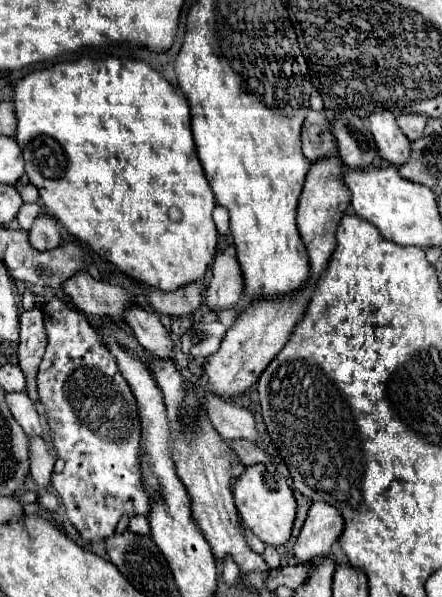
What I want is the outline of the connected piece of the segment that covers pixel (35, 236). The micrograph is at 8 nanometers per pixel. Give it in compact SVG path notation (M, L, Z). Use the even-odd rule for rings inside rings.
M48 216L36 218L36 222L34 222L34 226L30 228L28 236L30 236L30 244L32 244L38 252L54 250L54 248L60 246L58 226L56 226Z

